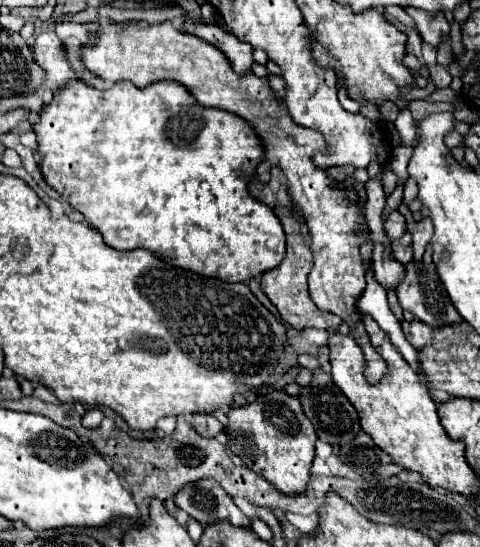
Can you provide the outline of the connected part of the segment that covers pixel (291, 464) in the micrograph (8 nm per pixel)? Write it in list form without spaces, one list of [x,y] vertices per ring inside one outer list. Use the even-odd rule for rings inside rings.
[[[267,389],[265,393],[259,393],[253,403],[231,407],[227,411],[227,419],[227,447],[243,461],[245,467],[263,475],[281,493],[299,495],[301,491],[305,491],[311,477],[309,469],[315,457],[317,433],[313,431],[309,419],[305,419],[297,397],[287,395],[283,389]]]

